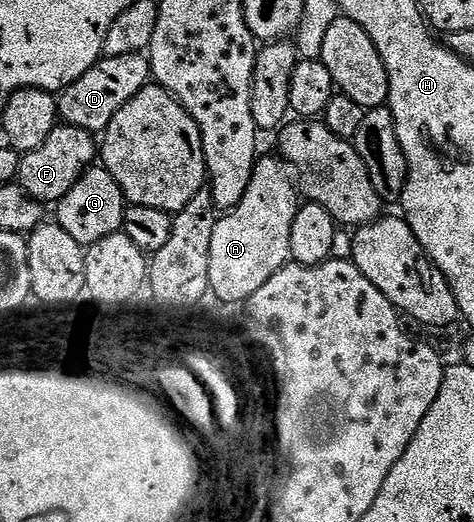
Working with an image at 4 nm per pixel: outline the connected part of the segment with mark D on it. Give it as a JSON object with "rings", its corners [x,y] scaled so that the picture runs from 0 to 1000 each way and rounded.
{"rings":[[[302,102],[215,107],[203,125],[179,136],[179,144],[171,144],[171,151],[162,151],[162,159],[122,180],[124,232],[135,239],[171,243],[194,259],[215,257],[230,236],[238,236],[238,220],[247,220],[247,213],[255,213],[255,205],[264,205],[264,197],[272,197],[272,190],[281,190],[281,182],[289,182],[289,174],[306,169],[319,153],[316,107]]]}

